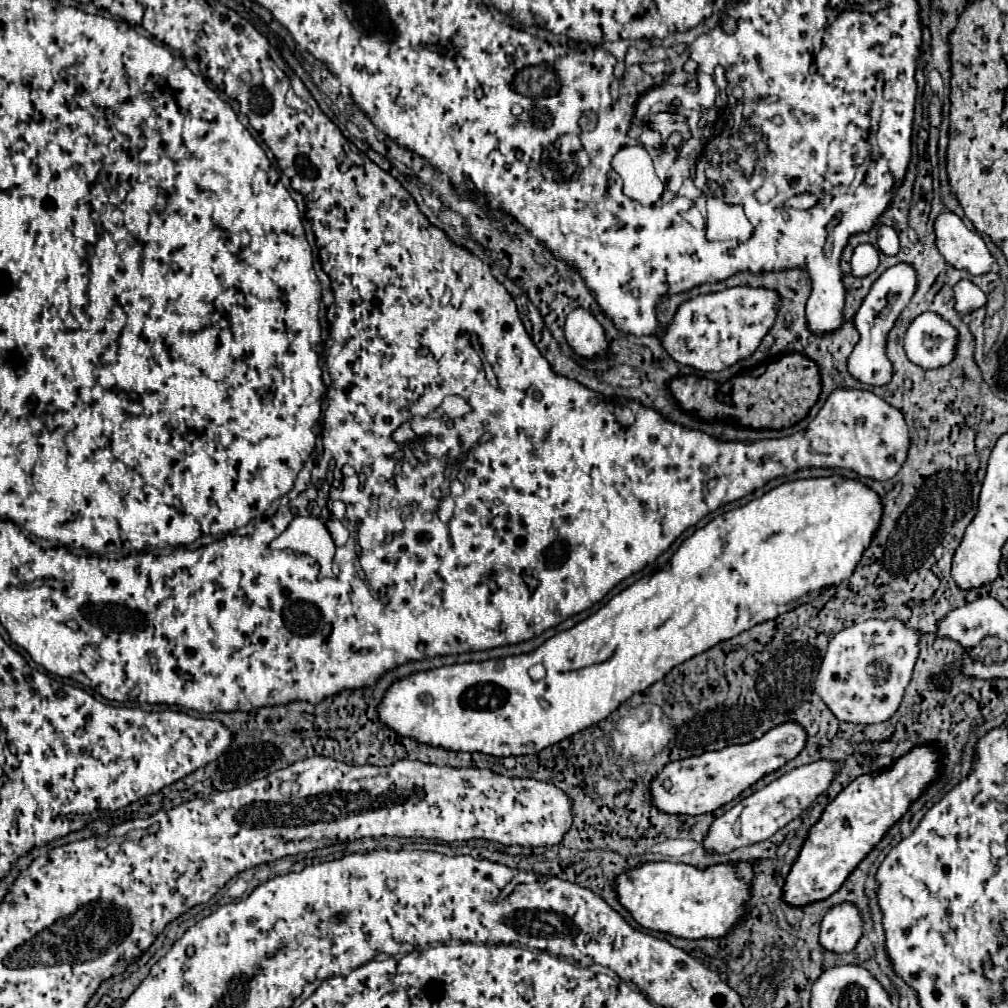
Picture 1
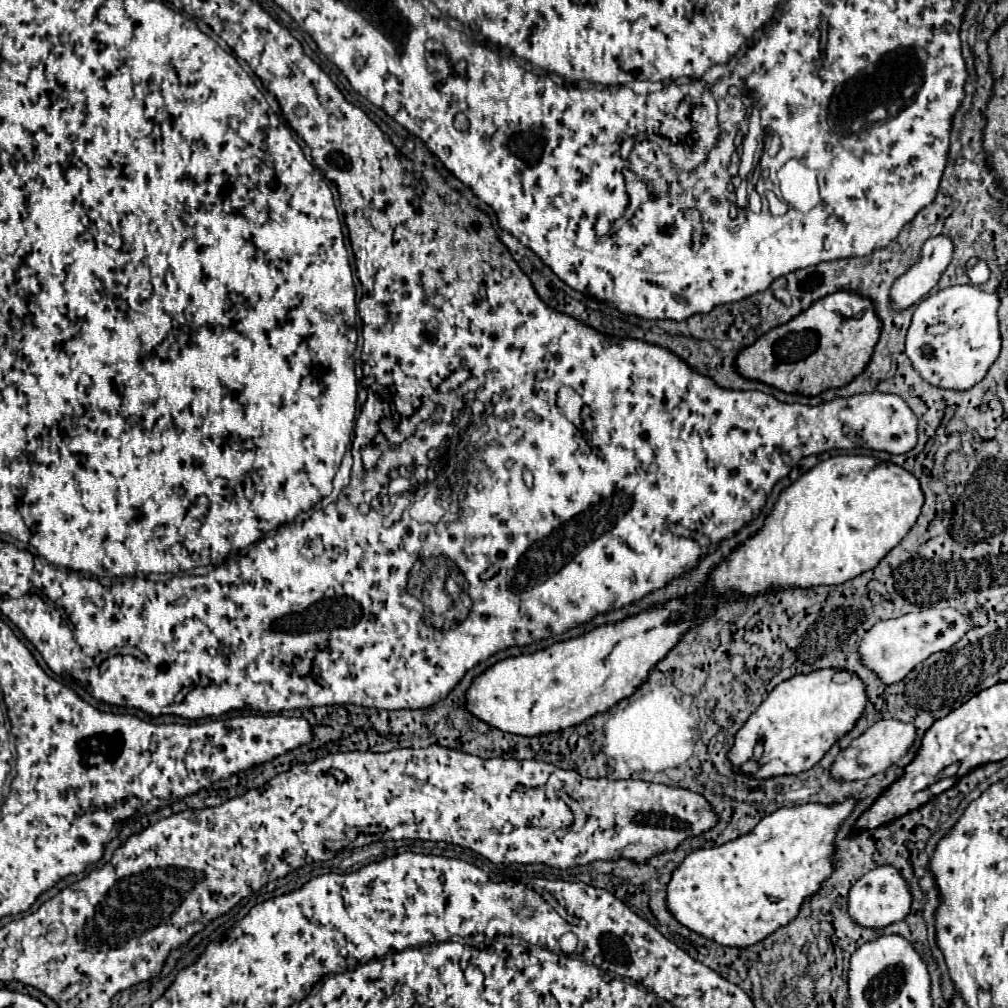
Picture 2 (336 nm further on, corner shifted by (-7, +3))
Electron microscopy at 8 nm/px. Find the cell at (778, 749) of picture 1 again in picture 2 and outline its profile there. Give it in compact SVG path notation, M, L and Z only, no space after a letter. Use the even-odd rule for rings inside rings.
M833 668L815 670L813 674L795 674L793 678L777 684L769 692L765 702L761 702L761 706L743 724L743 728L735 736L735 744L731 748L729 758L735 766L743 766L747 760L751 760L753 748L757 746L757 742L761 742L763 758L761 758L761 768L757 772L757 778L805 772L805 770L813 768L837 740L841 740L849 730L853 730L857 718L861 718L861 714L865 710L865 702L867 702L865 684L855 674L847 674L845 670L833 670Z

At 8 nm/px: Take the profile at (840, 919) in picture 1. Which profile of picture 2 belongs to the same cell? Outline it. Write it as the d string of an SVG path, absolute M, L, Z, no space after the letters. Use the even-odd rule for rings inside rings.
M879 866L867 872L861 880L857 880L857 884L853 884L849 892L849 914L861 926L883 928L903 920L911 910L911 902L913 902L913 896L901 872L895 866Z

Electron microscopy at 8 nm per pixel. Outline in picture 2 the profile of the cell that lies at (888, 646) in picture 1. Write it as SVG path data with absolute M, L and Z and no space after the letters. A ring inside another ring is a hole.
M927 608L917 614L905 614L895 620L877 622L861 640L859 652L867 668L877 672L885 684L895 684L933 652L947 650L957 640L961 640L963 634L971 628L971 624L985 624L985 614L977 610L971 618L963 618L953 608Z

